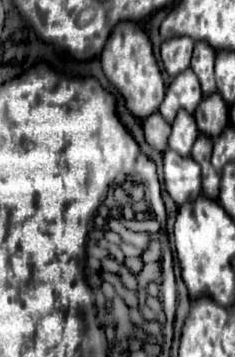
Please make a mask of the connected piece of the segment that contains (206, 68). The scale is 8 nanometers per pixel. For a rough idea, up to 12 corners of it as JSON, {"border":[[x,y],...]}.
{"border":[[203,41],[195,43],[191,69],[201,81],[203,97],[215,93],[217,53]]}

